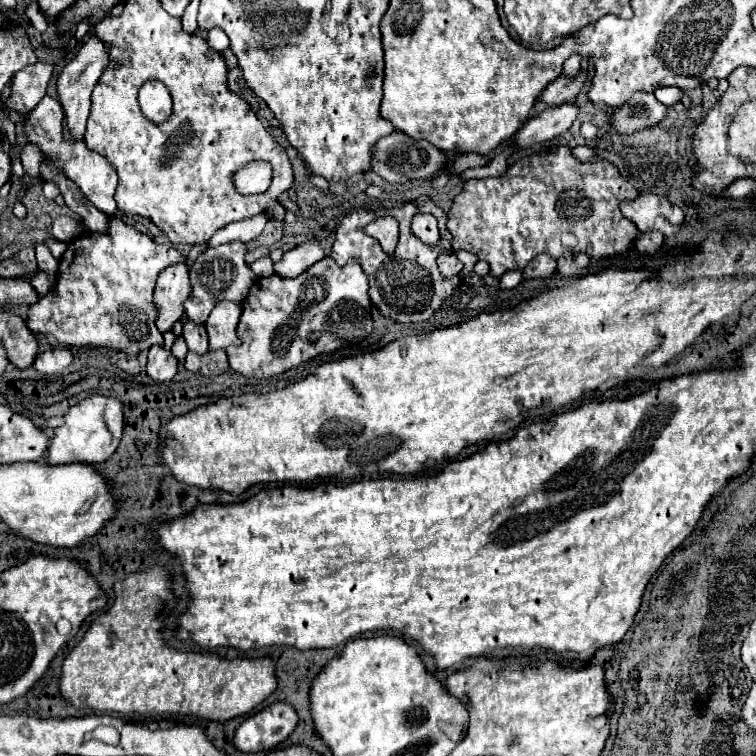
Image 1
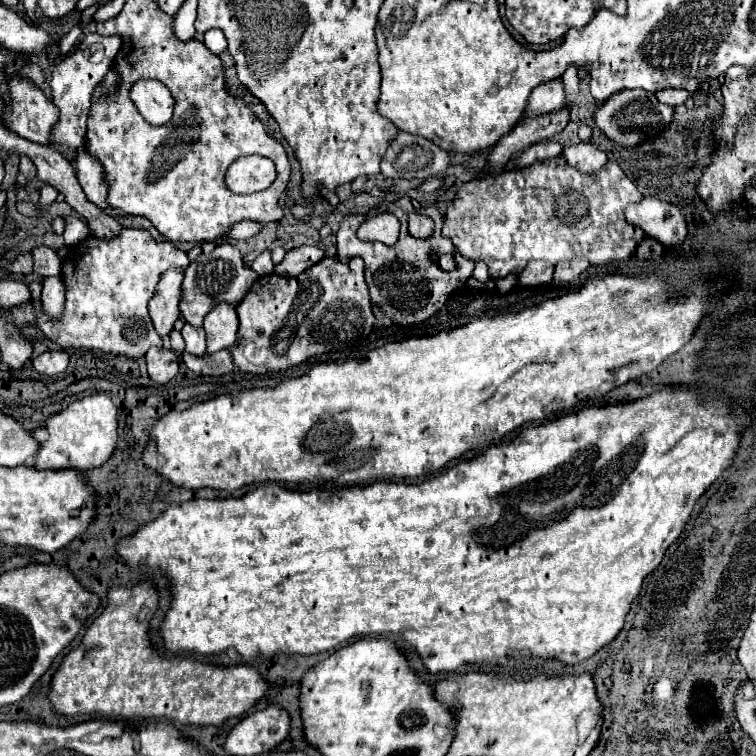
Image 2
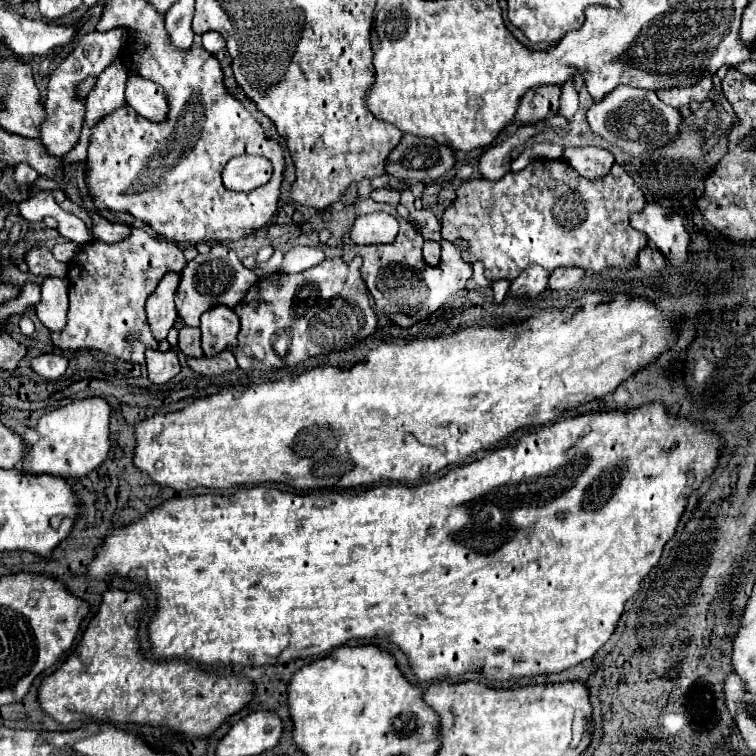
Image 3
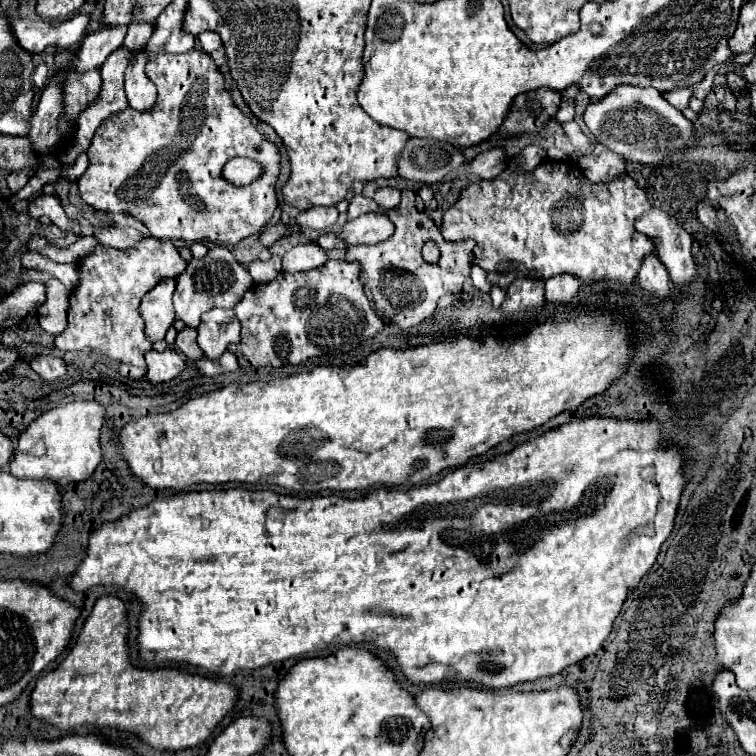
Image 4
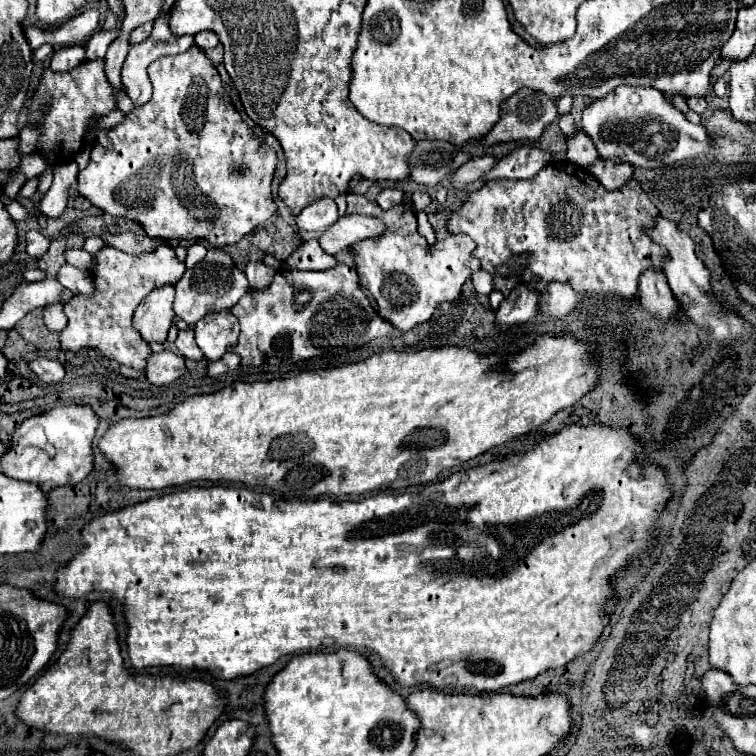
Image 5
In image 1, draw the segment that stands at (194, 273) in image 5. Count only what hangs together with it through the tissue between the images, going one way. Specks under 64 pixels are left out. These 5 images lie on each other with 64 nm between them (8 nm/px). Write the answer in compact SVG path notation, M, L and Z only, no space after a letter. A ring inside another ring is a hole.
M230 242L218 248L208 248L196 258L196 262L190 268L192 292L190 292L190 298L184 302L184 312L192 322L204 324L210 310L222 300L240 304L246 298L250 286L256 280L256 274L244 262L244 254L246 254L246 246L242 242Z

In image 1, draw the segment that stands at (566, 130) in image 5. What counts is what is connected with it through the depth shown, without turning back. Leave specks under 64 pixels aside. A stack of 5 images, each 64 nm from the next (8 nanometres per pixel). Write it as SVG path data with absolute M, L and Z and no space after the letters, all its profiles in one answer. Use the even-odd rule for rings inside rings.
M572 55L564 63L563 75L567 77L574 77L581 68L582 57L580 55Z

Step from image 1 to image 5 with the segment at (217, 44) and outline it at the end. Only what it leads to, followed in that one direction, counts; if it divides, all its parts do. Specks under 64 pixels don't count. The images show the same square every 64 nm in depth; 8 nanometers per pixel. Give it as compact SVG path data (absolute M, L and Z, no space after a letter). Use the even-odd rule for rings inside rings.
M198 32L196 36L194 36L194 44L196 46L200 46L202 50L206 50L206 48L214 48L216 44L218 44L218 36L214 34L214 32Z

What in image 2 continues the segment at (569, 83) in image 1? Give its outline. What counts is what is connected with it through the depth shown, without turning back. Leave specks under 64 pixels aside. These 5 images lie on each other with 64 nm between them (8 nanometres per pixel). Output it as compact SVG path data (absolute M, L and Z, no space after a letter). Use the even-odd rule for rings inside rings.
M560 80L540 84L532 90L524 116L542 116L564 108L564 86Z

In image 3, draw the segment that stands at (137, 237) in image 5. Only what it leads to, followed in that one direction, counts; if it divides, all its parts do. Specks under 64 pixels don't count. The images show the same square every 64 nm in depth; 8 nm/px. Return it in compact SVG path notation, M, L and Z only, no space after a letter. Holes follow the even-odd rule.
M94 214L92 220L94 220L94 226L92 226L94 238L100 240L100 242L106 242L106 244L116 244L116 242L128 238L130 232L132 232L130 226L126 226L126 224L112 224L112 222L104 220L98 214Z

